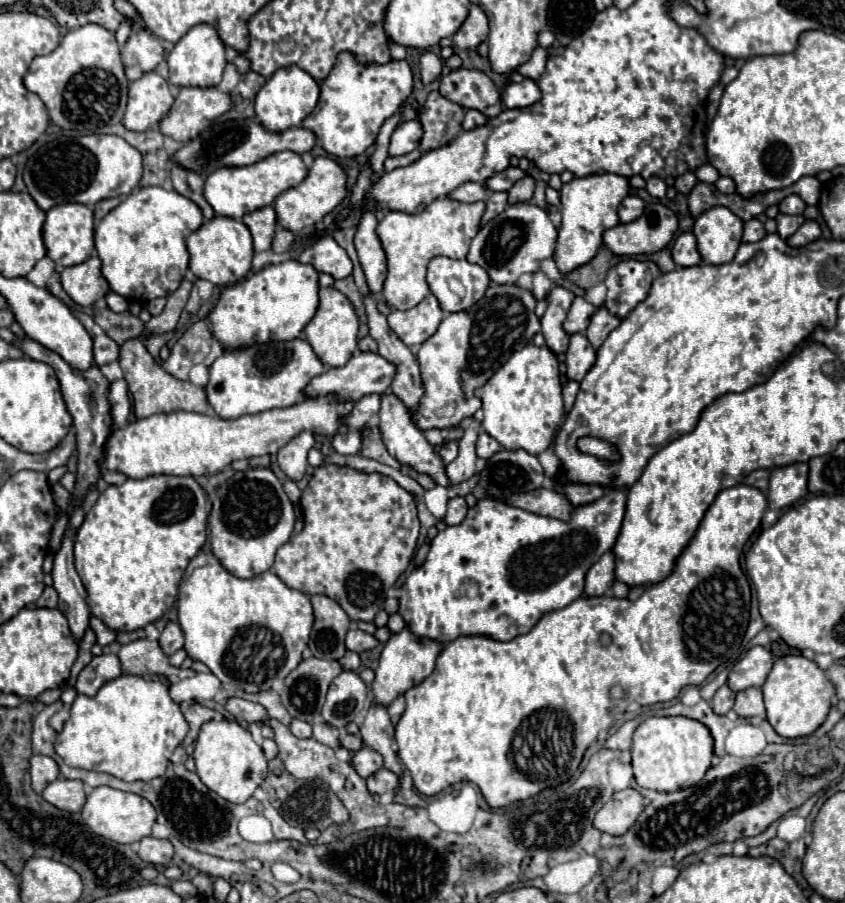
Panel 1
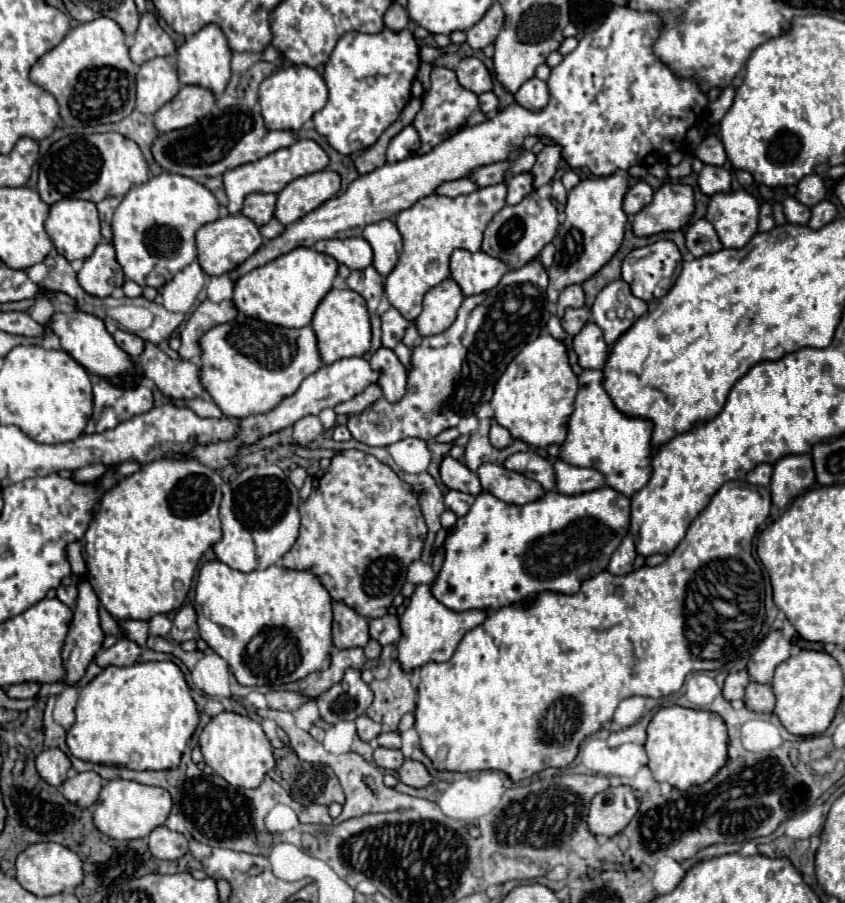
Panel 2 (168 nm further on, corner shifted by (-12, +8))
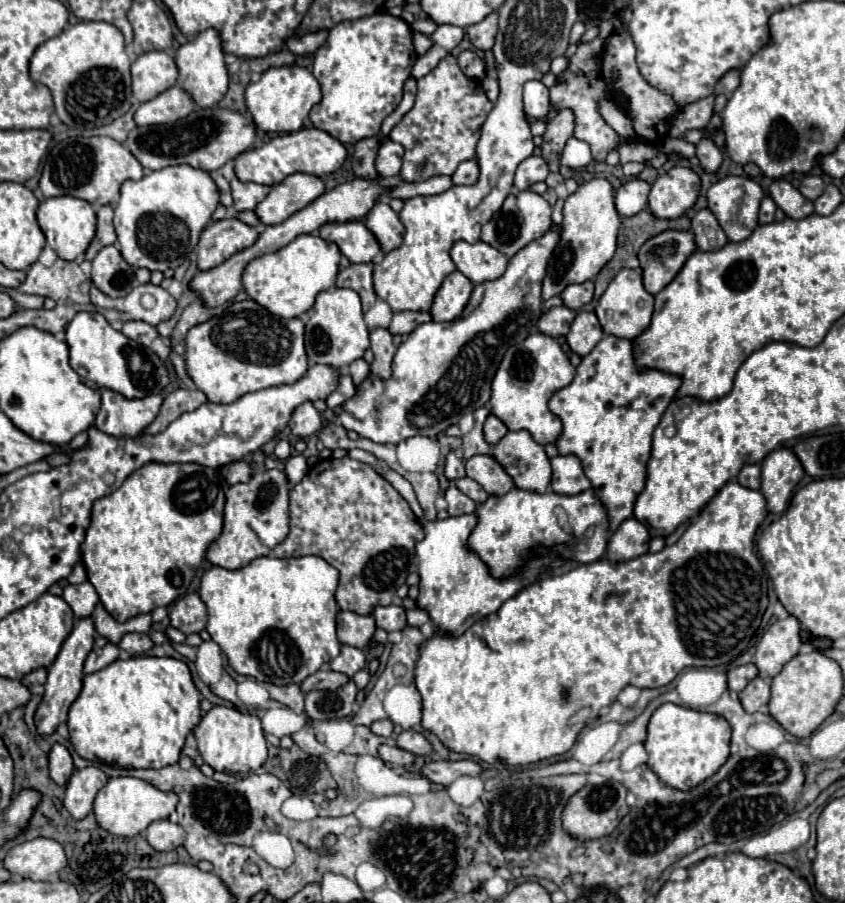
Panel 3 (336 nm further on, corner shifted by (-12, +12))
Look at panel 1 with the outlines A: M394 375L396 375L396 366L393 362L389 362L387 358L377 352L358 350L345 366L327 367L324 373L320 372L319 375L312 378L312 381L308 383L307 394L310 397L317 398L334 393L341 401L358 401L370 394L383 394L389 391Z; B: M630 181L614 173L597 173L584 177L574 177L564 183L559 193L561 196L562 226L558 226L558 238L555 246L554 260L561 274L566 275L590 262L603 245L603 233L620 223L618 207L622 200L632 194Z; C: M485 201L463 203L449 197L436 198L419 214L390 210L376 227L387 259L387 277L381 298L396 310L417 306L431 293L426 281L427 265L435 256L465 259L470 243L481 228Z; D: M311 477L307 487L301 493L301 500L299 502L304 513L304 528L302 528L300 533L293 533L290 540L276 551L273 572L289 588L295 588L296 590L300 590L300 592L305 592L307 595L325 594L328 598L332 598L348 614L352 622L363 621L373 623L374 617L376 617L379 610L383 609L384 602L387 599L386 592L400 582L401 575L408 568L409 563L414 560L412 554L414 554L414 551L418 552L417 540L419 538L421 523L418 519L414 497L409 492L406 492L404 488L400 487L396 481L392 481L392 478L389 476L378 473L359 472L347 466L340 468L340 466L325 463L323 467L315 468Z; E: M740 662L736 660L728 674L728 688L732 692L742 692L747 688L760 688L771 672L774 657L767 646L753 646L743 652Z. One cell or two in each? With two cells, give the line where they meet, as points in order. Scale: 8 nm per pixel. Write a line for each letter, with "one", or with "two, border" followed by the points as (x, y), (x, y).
A: one
B: one
C: one
D: one
E: one

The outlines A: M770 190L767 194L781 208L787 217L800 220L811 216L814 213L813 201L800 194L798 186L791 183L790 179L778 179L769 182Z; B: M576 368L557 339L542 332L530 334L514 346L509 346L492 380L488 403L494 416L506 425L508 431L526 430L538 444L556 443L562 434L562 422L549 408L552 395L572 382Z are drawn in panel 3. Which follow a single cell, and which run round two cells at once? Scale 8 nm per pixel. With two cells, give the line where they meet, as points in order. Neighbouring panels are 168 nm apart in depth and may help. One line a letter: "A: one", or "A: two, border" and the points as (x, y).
A: one
B: one

